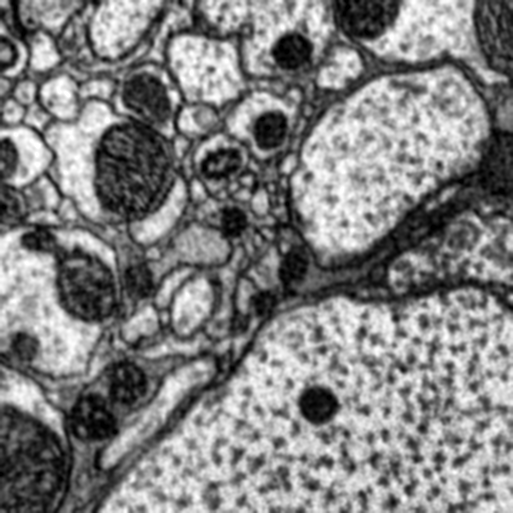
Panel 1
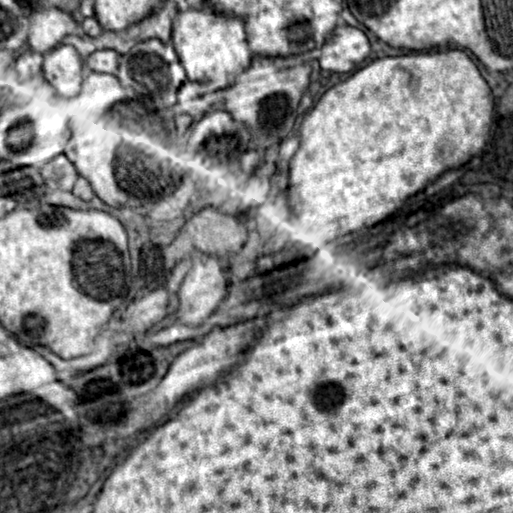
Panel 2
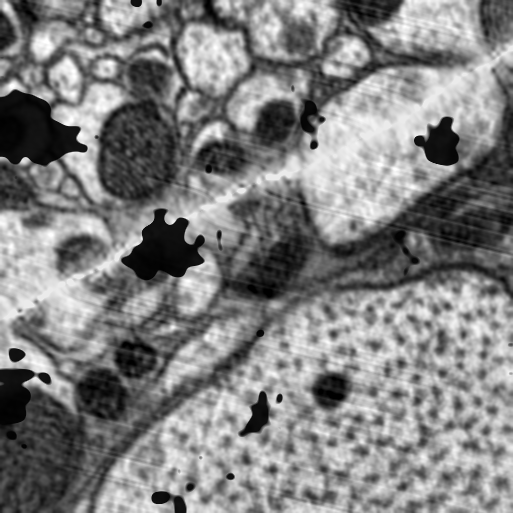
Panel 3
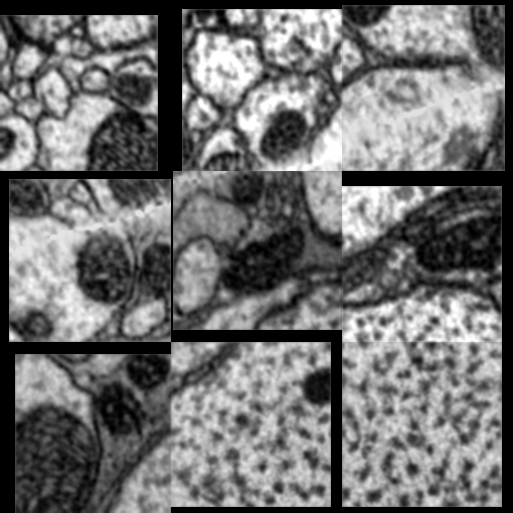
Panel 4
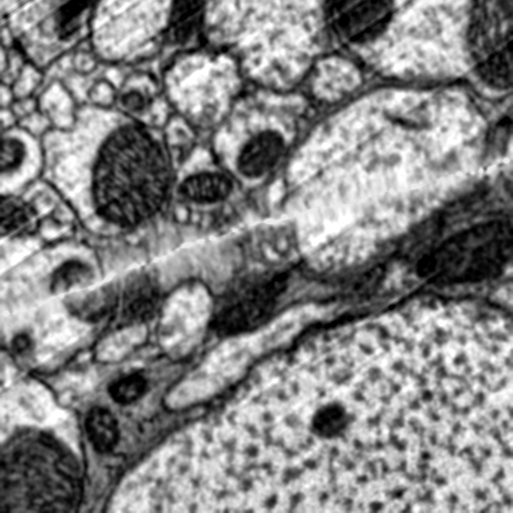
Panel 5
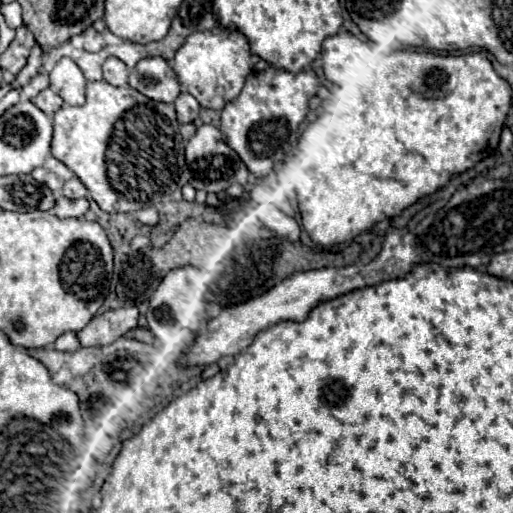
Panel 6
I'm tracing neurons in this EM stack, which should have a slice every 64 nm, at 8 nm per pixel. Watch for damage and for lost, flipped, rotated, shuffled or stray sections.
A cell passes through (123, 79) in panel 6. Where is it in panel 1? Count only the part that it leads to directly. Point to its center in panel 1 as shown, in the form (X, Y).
(98, 88)

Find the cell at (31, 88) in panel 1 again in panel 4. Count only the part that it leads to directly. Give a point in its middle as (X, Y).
(21, 89)

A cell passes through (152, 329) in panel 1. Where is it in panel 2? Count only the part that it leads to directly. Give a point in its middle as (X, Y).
(151, 309)

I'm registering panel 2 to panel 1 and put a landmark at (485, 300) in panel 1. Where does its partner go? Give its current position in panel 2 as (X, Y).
(482, 287)

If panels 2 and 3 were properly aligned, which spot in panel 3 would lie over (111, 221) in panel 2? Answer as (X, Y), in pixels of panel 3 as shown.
(98, 220)

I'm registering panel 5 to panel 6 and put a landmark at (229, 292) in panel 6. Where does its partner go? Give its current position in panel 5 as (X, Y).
(225, 325)

